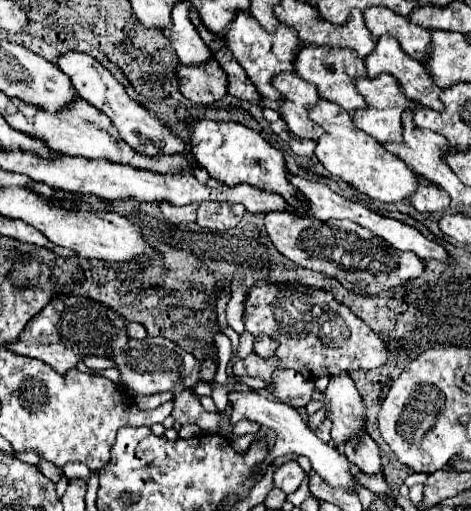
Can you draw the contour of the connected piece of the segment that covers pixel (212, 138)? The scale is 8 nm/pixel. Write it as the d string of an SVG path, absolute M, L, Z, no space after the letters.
M198 120L190 124L190 144L192 144L192 154L198 166L208 170L212 178L220 180L226 186L236 186L238 182L246 182L260 190L276 192L286 200L286 204L294 210L294 214L306 216L302 202L298 198L298 192L286 178L286 166L284 166L282 152L272 148L258 132L238 122Z

